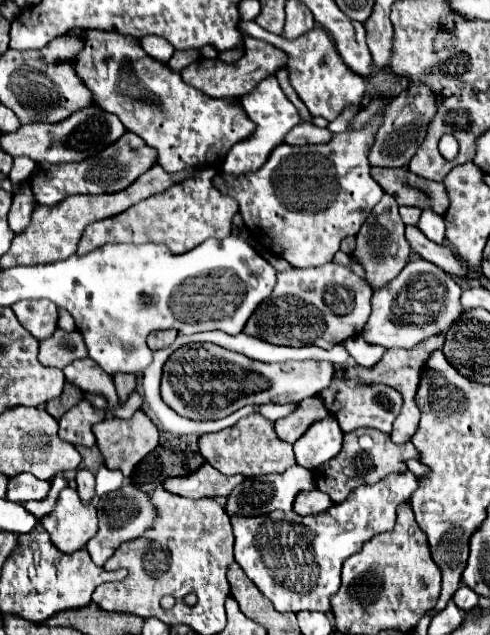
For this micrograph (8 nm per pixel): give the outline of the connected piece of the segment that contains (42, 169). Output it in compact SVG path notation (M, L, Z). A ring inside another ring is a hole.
M126 131L120 141L108 145L100 151L100 155L94 155L82 163L62 163L62 165L48 165L40 163L30 175L36 203L40 205L56 205L66 195L74 193L118 193L132 185L142 173L146 173L156 163L156 149L148 147L142 137L134 135L132 131Z

